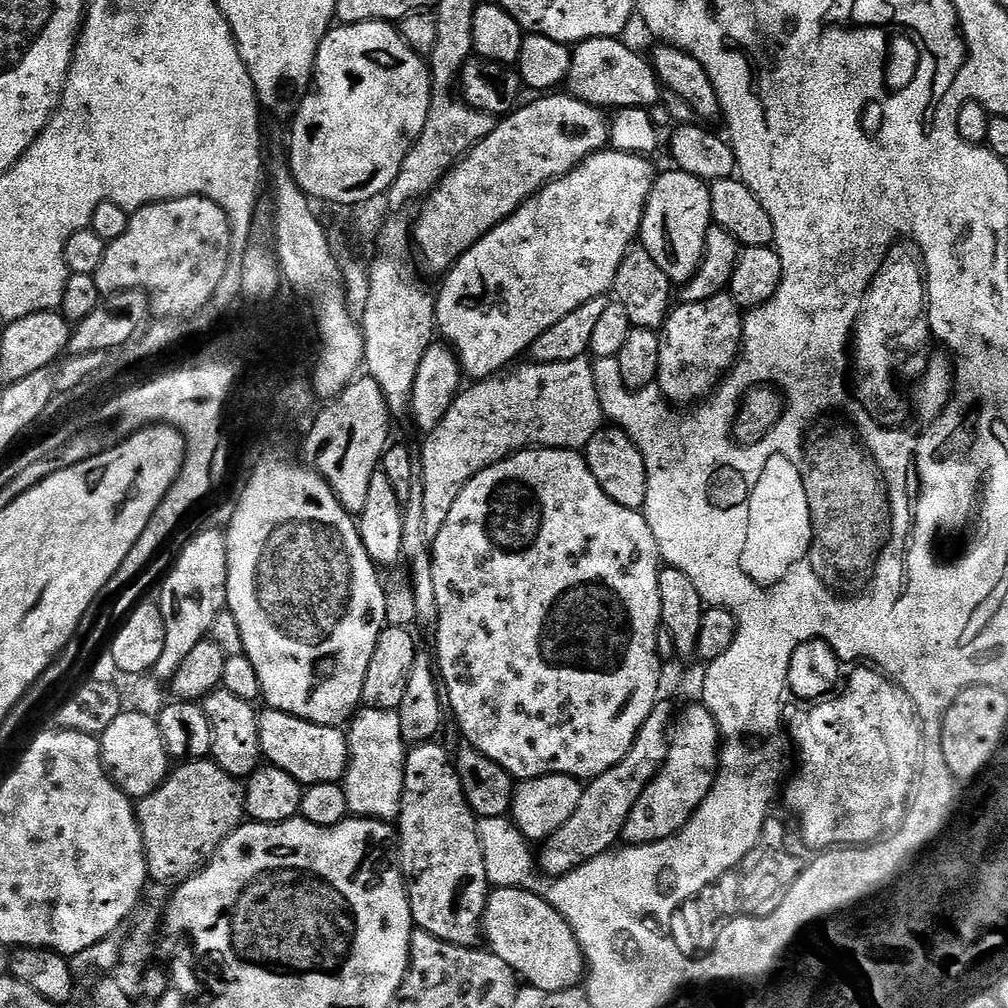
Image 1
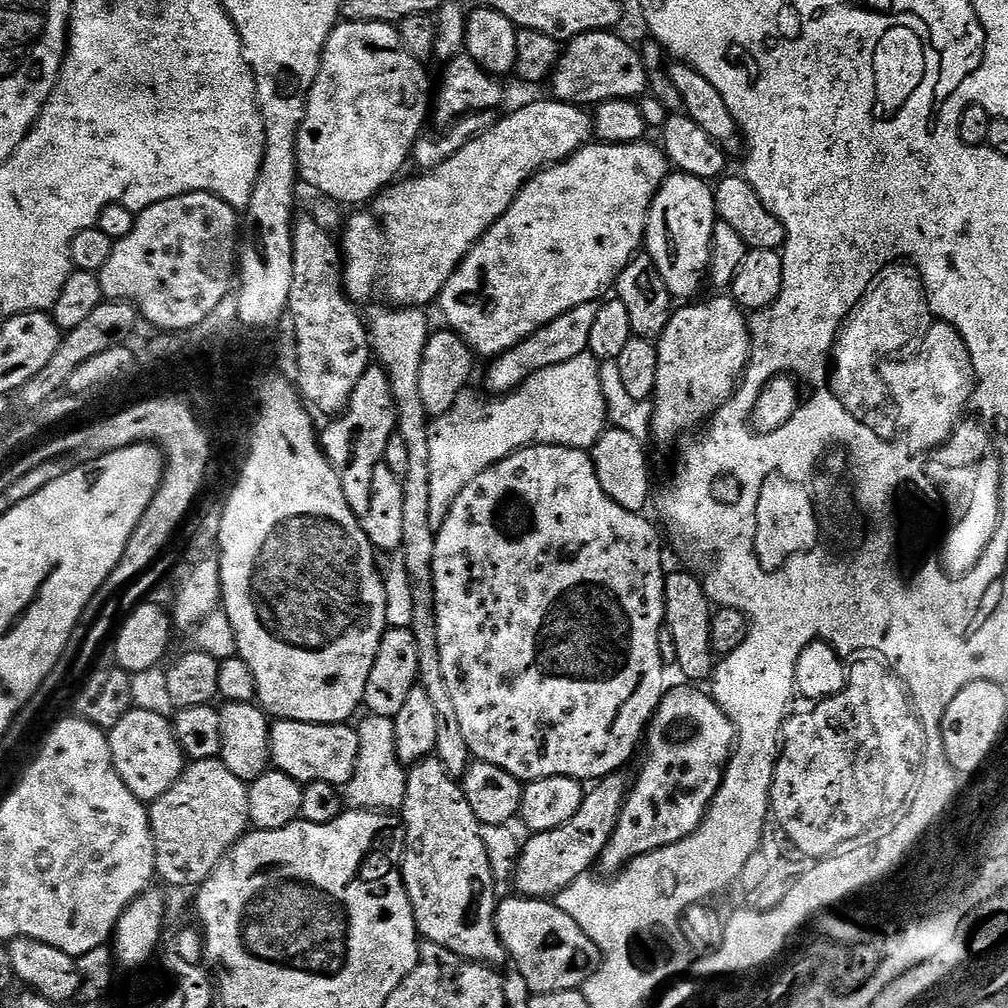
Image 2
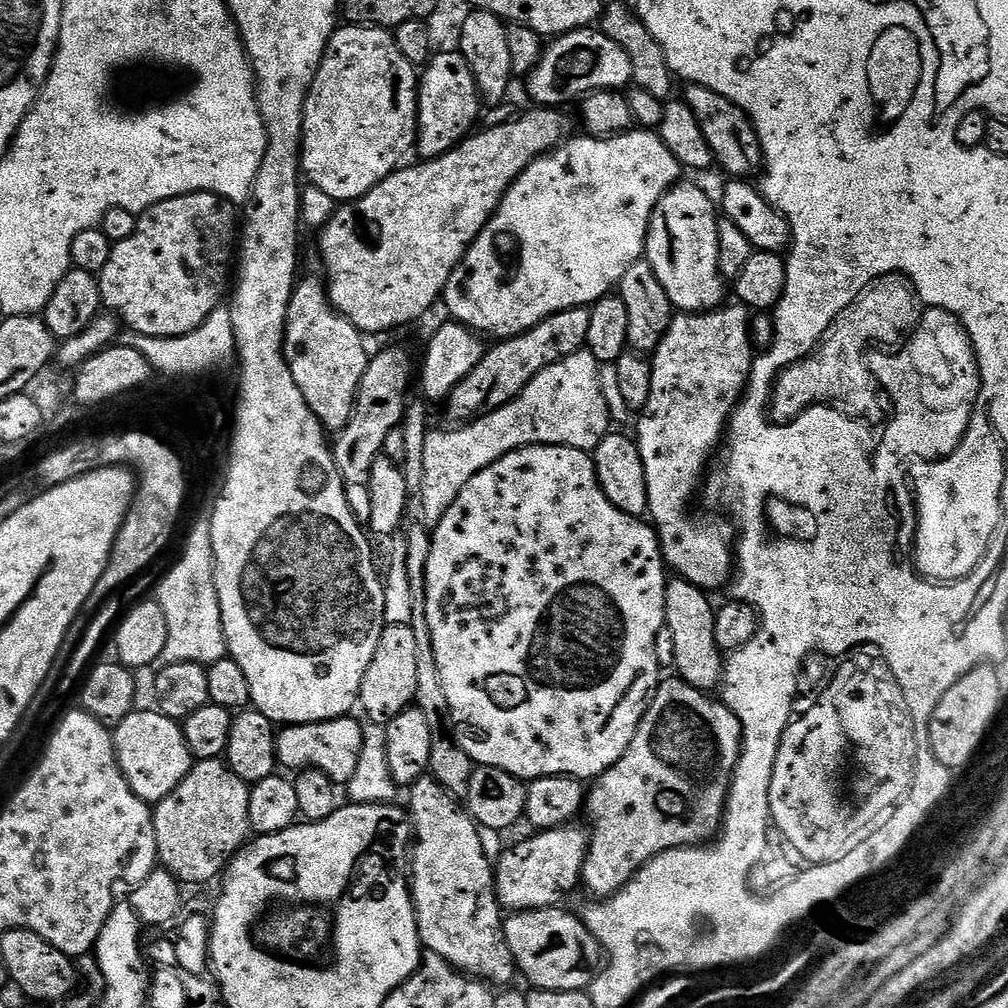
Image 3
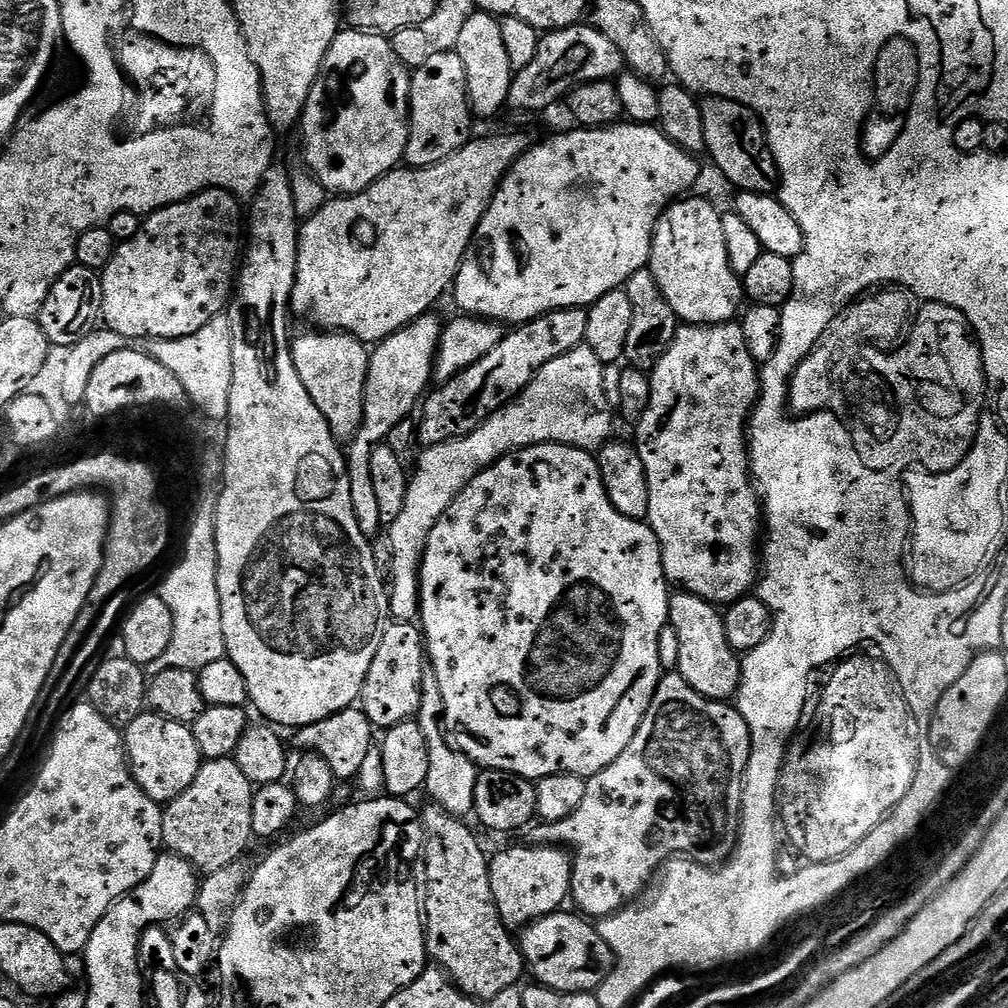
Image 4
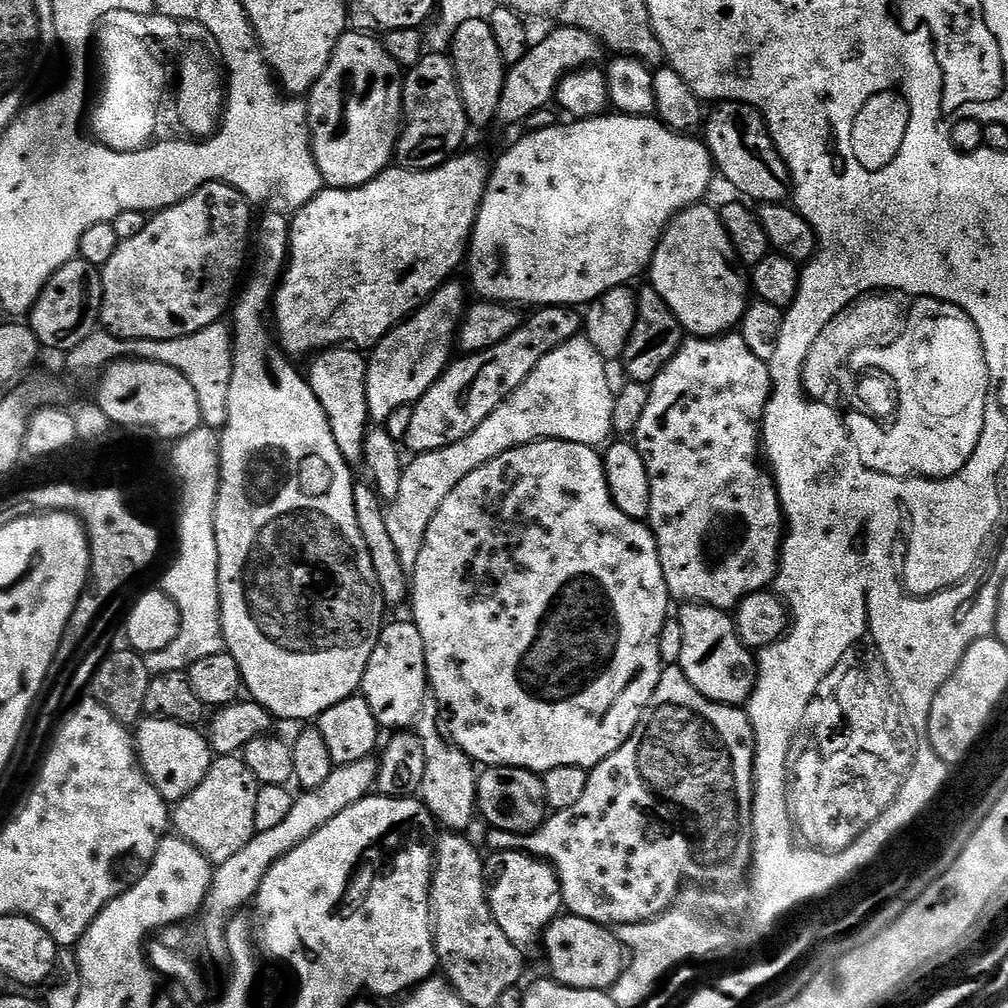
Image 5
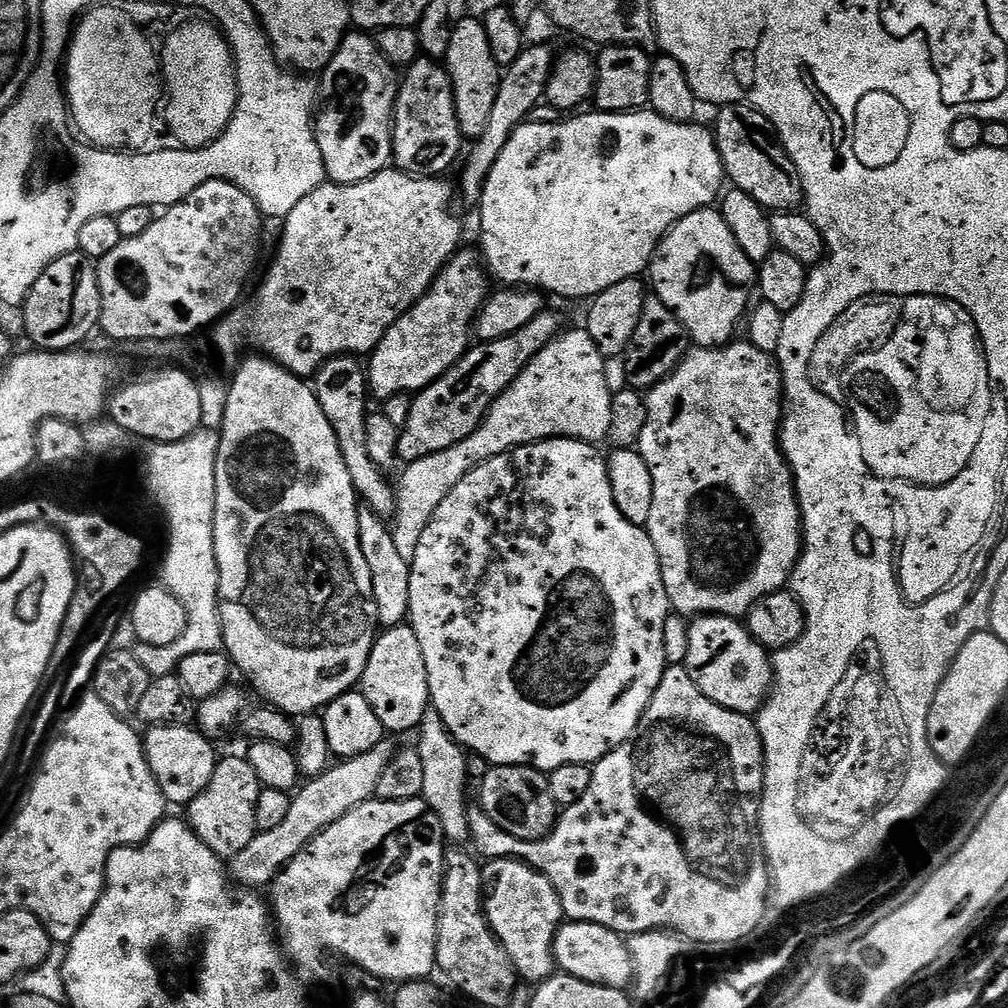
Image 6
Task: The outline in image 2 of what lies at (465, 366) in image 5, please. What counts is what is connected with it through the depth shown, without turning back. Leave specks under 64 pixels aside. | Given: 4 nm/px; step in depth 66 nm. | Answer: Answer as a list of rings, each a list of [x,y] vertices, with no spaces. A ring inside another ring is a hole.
[[[591,300],[582,306],[574,306],[566,314],[554,318],[549,324],[543,324],[537,332],[530,334],[518,346],[506,350],[501,356],[495,357],[488,368],[488,388],[489,393],[505,394],[513,389],[519,388],[536,371],[546,370],[547,367],[558,366],[559,363],[569,362],[576,358],[578,354],[588,351],[590,342],[590,330],[596,321],[600,304]]]

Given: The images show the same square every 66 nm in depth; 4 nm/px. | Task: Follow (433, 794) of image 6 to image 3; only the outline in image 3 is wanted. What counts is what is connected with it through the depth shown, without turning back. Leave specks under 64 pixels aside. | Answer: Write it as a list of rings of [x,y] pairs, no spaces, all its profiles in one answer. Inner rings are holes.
[[[409,523],[407,525],[408,540],[405,539],[402,544],[406,550],[406,571],[410,582],[411,597],[413,598],[411,625],[414,634],[418,638],[418,690],[416,691],[415,703],[426,714],[427,720],[430,721],[430,730],[434,734],[434,746],[430,749],[430,762],[432,763],[430,775],[432,779],[440,783],[453,796],[464,798],[468,794],[468,783],[472,777],[474,765],[470,754],[466,754],[466,750],[462,750],[462,746],[457,744],[451,735],[446,734],[446,721],[449,719],[450,702],[446,700],[446,689],[442,686],[442,674],[438,674],[438,658],[434,656],[432,635],[426,620],[426,564],[430,562],[432,532],[427,523],[421,523]]]

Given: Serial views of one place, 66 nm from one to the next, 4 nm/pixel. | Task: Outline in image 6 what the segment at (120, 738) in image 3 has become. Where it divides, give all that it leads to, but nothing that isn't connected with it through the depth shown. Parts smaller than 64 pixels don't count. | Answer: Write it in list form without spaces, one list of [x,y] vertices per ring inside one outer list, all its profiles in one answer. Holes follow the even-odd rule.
[[[170,726],[169,728],[148,728],[143,733],[146,762],[162,790],[169,805],[187,806],[214,778],[218,763],[216,748],[211,739],[192,726]]]

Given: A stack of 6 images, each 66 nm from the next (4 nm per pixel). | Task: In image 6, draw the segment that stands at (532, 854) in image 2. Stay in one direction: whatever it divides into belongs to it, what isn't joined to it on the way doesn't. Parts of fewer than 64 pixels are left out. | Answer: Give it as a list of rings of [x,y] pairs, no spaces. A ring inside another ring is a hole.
[[[490,860],[480,869],[482,886],[484,887],[484,906],[488,918],[488,925],[496,935],[496,941],[506,950],[506,954],[516,967],[519,979],[536,980],[543,982],[557,971],[556,959],[554,958],[554,938],[556,931],[560,929],[565,919],[562,910],[562,902],[554,890],[552,883],[540,872],[519,860]]]

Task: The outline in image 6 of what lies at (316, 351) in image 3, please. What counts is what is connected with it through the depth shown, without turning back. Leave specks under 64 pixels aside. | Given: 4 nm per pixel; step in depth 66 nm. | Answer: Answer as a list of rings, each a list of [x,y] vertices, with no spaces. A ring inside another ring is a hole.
[[[336,356],[333,360],[328,360],[316,372],[314,391],[320,403],[322,414],[326,414],[326,422],[334,430],[336,447],[342,450],[346,470],[350,470],[353,493],[359,499],[361,496],[364,499],[363,503],[371,508],[377,516],[381,518],[387,517],[393,511],[396,494],[393,485],[391,483],[388,485],[387,480],[384,478],[385,473],[374,462],[370,462],[370,456],[366,454],[366,422],[370,415],[370,407],[368,408],[370,393],[368,390],[368,378],[361,361],[355,356]]]

